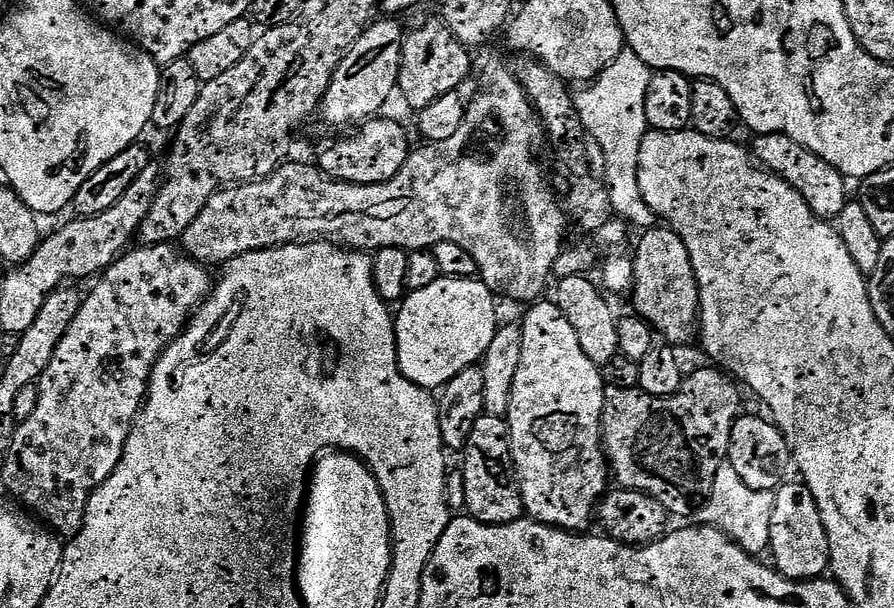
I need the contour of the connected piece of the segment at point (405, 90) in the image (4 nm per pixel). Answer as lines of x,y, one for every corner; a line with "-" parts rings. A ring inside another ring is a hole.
440,20
426,25
415,36
407,37
400,60
397,87
409,106
414,108
413,111
419,112
440,96
460,88
471,66
472,69
474,66
468,52
469,49
450,31
448,25

